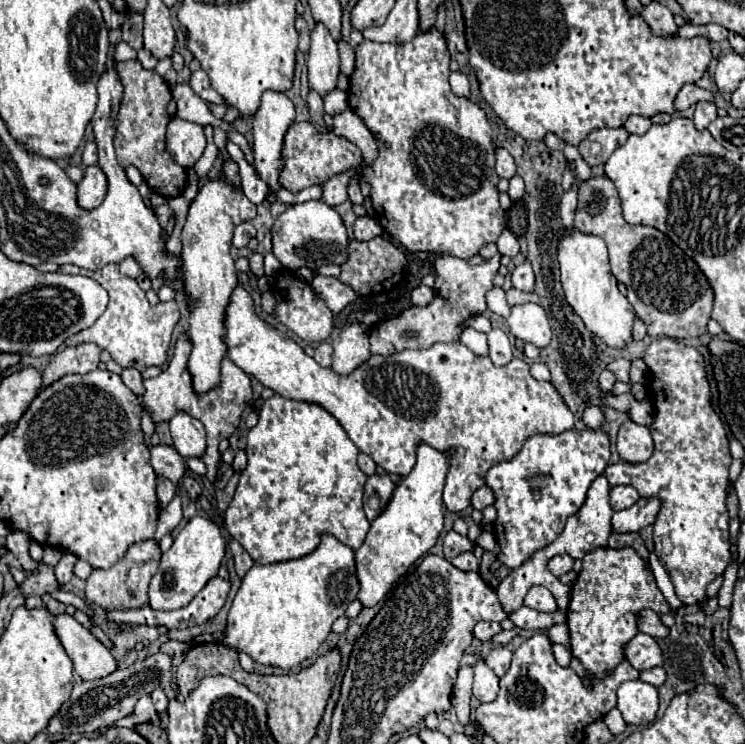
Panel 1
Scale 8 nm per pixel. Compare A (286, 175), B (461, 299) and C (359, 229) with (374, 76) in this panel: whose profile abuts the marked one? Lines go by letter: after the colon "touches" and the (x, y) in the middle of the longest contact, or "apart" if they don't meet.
A: touches (340, 171)
B: touches (441, 253)
C: touches (378, 222)

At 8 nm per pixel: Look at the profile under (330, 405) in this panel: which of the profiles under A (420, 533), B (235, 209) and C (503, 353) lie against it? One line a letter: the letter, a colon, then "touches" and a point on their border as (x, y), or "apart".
A: touches (447, 471)
B: touches (224, 322)
C: touches (499, 365)

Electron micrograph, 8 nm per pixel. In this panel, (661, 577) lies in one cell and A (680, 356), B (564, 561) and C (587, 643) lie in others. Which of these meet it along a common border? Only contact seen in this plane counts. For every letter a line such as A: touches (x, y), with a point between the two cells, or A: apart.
A: touches (668, 577)
B: apart
C: touches (660, 590)

